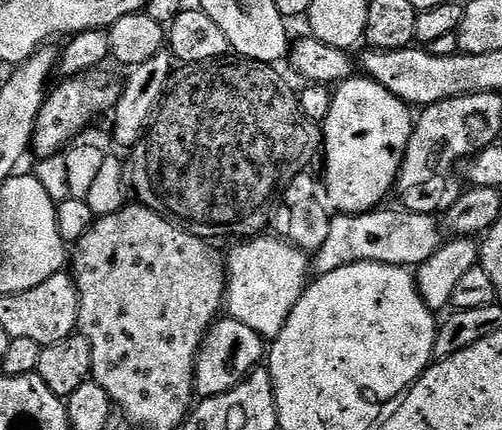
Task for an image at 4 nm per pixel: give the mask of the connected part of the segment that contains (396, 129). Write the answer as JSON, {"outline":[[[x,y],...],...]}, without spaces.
{"outline":[[[366,77],[347,79],[334,91],[327,120],[321,123],[321,151],[327,154],[327,202],[336,212],[360,215],[376,210],[396,186],[412,131],[412,108],[393,97],[385,85]]]}

